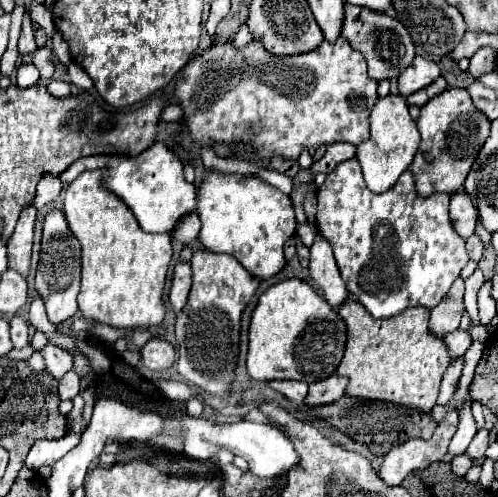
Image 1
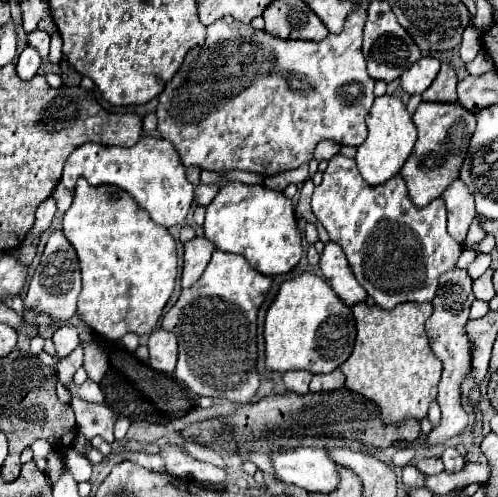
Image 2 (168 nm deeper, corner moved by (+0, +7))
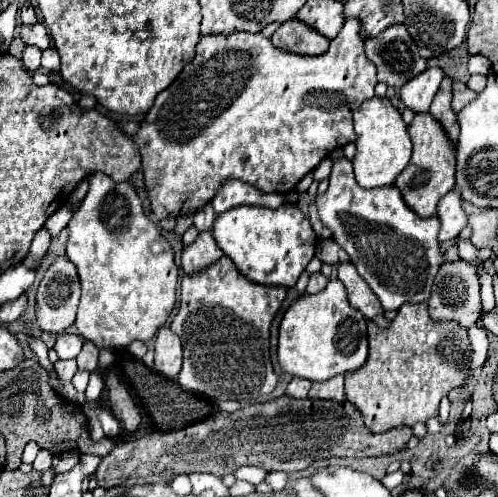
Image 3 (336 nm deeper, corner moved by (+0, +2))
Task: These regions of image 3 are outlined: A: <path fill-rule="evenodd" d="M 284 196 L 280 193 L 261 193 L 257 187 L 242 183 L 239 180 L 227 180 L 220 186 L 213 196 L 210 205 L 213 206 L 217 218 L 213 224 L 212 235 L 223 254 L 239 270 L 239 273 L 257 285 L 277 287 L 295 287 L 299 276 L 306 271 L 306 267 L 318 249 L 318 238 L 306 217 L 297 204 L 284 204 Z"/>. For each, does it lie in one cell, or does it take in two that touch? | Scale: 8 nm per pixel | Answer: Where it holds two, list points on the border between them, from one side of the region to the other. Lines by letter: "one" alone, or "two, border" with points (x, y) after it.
A: two, border (283, 204), (275, 208), (255, 204), (241, 204), (224, 210), (217, 215)

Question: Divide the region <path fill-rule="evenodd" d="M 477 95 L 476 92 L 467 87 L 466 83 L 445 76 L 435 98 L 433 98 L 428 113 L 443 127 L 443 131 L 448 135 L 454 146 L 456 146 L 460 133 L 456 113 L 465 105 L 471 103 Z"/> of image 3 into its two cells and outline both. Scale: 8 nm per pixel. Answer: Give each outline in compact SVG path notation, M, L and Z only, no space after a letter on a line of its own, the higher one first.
M445 76L442 79L439 90L433 98L431 108L428 111L430 115L437 120L443 127L443 131L448 135L449 140L456 146L458 141L460 128L457 121L457 116L452 108L452 78Z
M452 78L452 108L455 113L459 112L461 108L471 103L477 97L477 93L467 87L466 83Z

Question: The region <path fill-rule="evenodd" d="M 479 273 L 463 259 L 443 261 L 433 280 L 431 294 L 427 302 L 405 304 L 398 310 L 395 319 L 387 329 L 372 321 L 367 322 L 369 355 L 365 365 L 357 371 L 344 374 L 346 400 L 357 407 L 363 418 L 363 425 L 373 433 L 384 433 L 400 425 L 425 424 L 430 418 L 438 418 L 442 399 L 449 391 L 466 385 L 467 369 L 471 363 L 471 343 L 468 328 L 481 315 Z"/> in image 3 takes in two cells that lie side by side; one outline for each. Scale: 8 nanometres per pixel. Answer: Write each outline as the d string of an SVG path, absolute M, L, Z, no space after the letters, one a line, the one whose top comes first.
M463 259L443 261L433 280L431 294L427 300L428 313L434 320L456 321L462 328L469 328L481 315L479 273Z
M426 302L405 304L398 309L395 319L387 329L372 321L367 322L369 355L365 365L357 371L344 374L346 400L357 407L363 418L363 425L373 433L384 433L400 425L425 424L430 418L438 418L442 399L449 391L466 385L467 369L471 363L471 343L468 328L462 328L456 321L434 320L428 313Z

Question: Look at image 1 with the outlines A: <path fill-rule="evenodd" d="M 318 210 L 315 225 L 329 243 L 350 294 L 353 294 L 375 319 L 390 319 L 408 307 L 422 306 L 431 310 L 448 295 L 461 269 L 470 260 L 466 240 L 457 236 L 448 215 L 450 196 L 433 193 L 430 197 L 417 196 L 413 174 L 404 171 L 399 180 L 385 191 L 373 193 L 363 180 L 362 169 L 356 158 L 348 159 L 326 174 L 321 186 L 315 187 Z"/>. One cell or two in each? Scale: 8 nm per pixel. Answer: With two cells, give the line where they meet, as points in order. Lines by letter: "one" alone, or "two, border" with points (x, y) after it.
A: one

